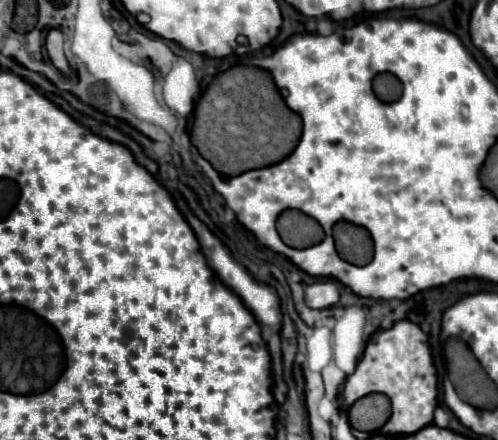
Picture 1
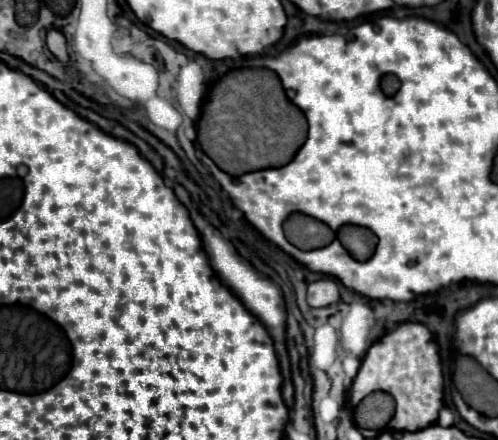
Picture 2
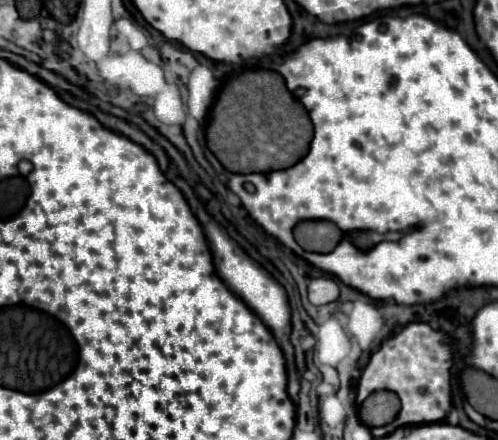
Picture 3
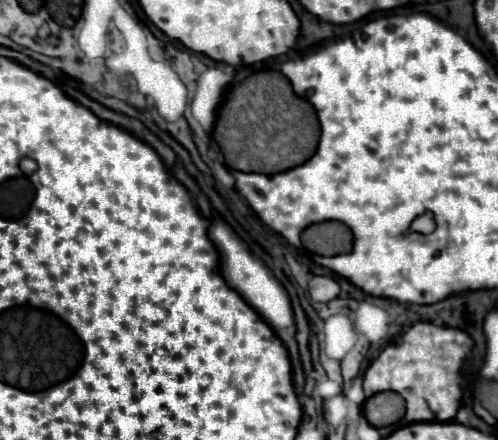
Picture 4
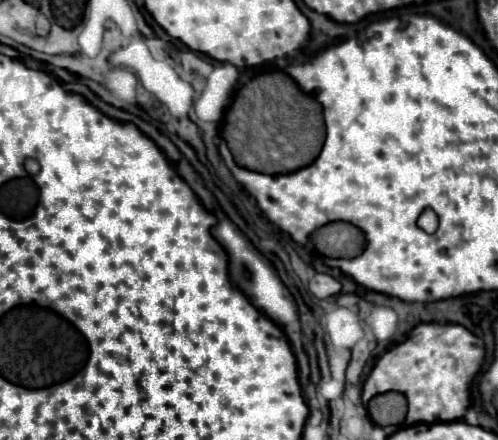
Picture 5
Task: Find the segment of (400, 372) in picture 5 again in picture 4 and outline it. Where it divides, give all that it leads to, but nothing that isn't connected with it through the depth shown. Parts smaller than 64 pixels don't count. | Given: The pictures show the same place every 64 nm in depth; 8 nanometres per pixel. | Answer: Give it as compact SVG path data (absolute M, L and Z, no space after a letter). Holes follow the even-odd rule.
M416 322L400 340L392 342L370 364L364 374L364 396L384 390L398 392L406 400L406 424L412 422L450 422L462 402L462 366L472 356L474 340L448 326Z

